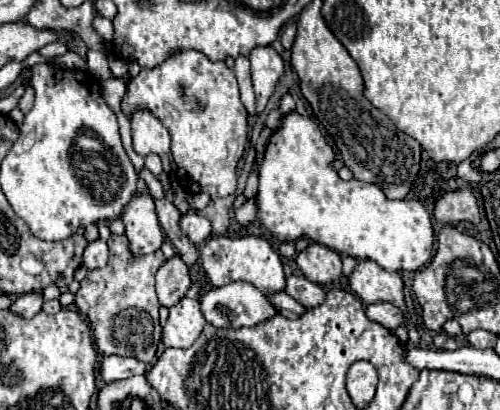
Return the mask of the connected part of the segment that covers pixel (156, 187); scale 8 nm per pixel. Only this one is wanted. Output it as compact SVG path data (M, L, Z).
M144 168L142 170L142 174L140 174L140 178L148 184L148 188L150 188L150 194L152 194L152 198L154 200L162 200L164 198L164 190L162 190L162 184Z

